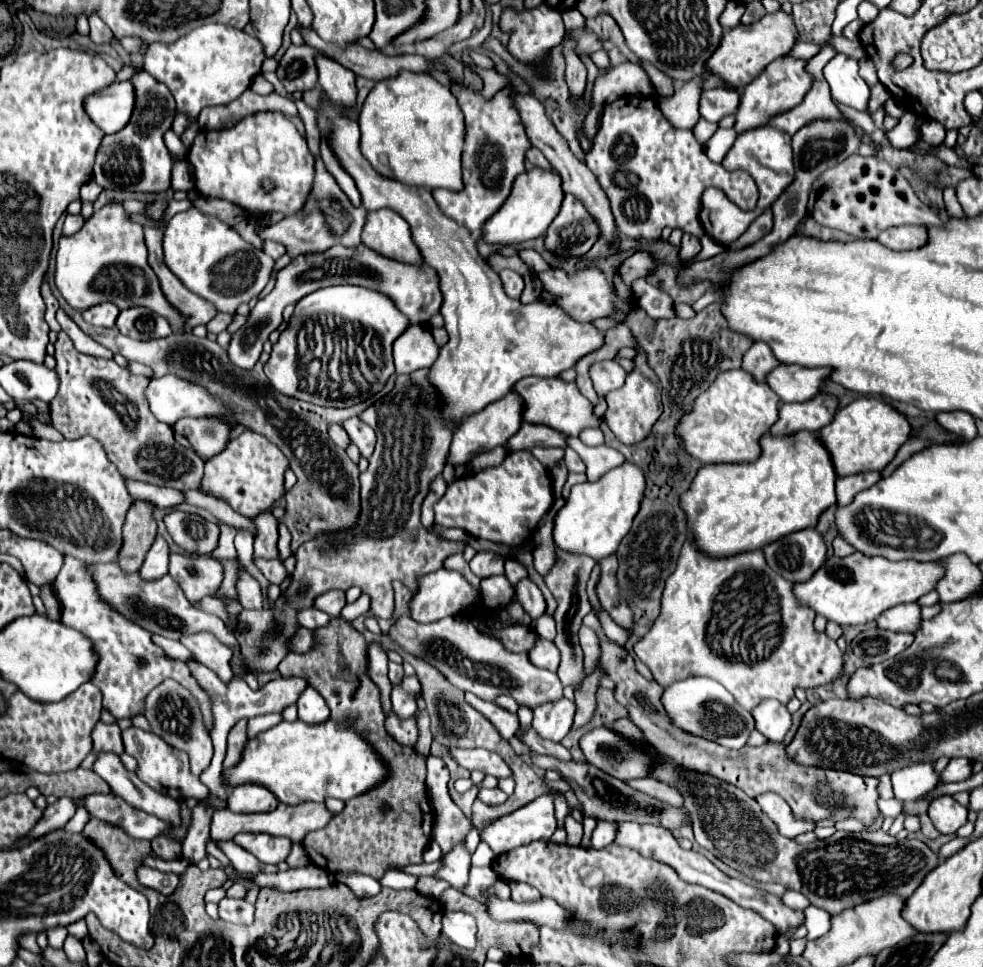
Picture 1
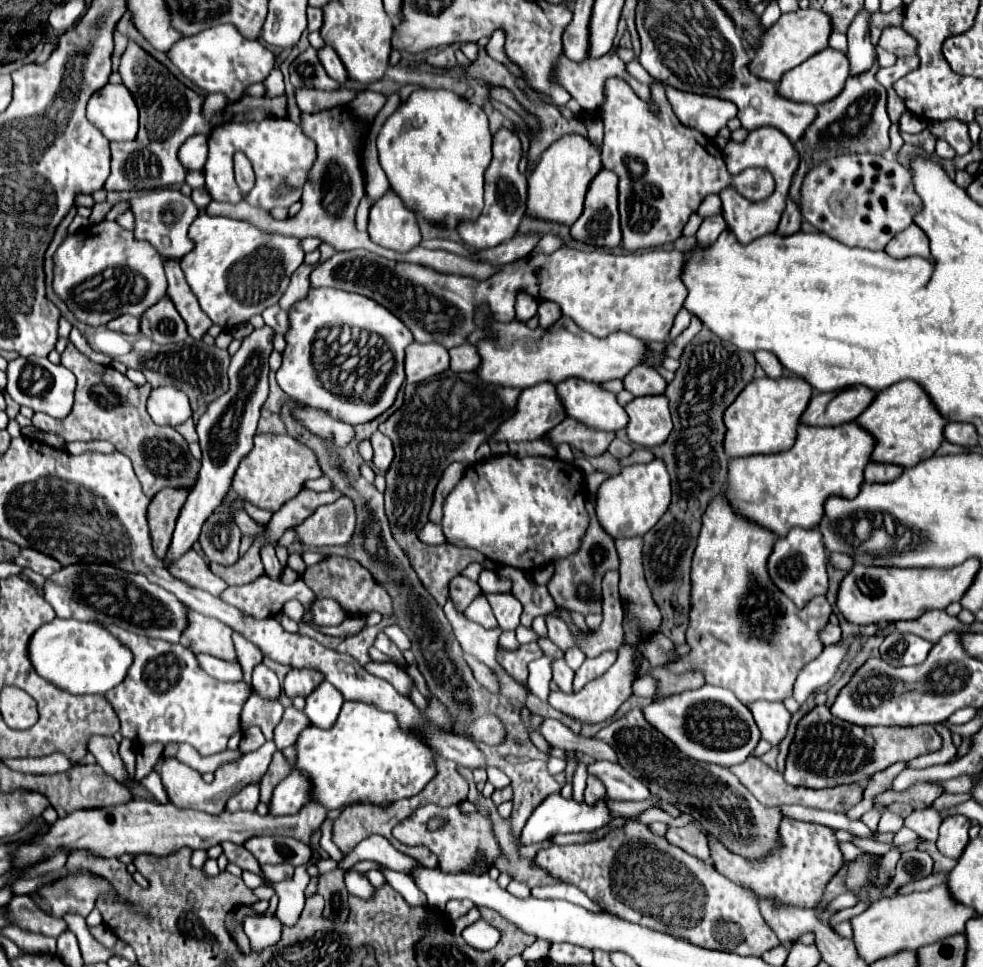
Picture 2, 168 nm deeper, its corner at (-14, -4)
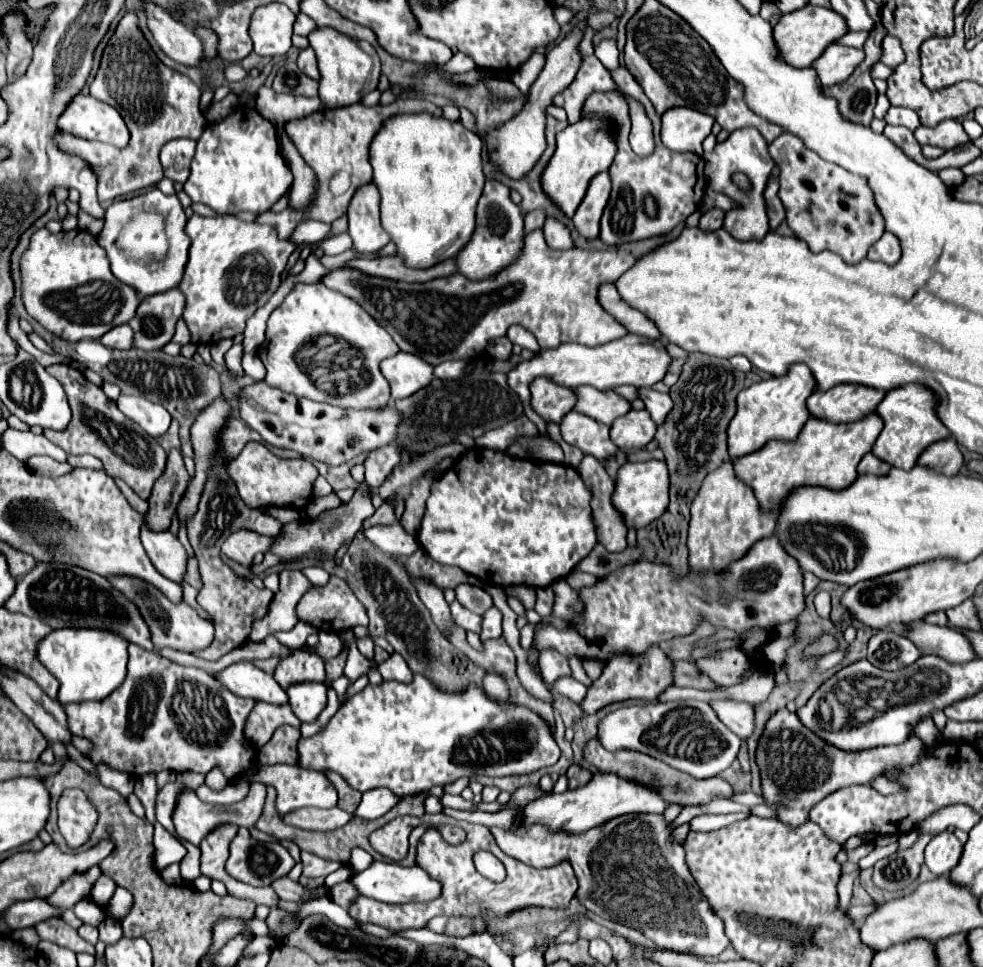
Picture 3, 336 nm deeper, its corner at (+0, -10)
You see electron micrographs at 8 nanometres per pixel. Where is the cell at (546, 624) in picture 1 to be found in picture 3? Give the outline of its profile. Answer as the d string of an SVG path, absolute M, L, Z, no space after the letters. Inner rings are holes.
M574 678L560 680L560 684L554 684L554 688L558 688L564 696L568 696L576 704L582 702L586 698L586 692L588 692L588 688L584 684L580 684L578 680L574 680Z

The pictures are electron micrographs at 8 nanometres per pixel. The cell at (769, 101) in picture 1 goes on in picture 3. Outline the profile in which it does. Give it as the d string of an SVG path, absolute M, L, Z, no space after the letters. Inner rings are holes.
M832 44L812 64L812 68L816 68L816 72L820 76L820 82L826 88L828 84L844 82L862 62L864 62L864 50L862 48Z

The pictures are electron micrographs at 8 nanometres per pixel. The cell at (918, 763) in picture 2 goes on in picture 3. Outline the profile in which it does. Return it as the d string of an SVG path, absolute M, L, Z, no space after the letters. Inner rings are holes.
M924 718L916 724L914 734L922 741L927 742L928 745L934 745L940 740L940 730L936 728L936 724L934 722L926 722Z

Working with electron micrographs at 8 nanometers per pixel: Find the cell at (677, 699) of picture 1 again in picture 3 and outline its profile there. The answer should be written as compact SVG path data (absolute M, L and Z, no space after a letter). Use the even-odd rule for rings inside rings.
M700 700L650 702L646 706L618 708L600 720L598 740L610 752L642 752L694 778L718 776L736 760L742 744L734 732L728 732L728 728L724 728L724 724L716 720L710 704Z

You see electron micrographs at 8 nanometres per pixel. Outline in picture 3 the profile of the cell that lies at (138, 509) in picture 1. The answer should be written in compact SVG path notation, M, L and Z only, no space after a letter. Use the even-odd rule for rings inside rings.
M178 448L168 452L168 462L166 470L162 476L156 480L152 496L148 498L150 510L146 514L148 526L156 530L168 530L172 514L176 512L176 506L180 504L186 488L188 488L190 476L184 466L182 452Z

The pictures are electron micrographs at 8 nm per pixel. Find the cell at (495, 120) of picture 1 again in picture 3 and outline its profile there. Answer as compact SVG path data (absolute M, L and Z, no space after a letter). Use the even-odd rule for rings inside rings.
M486 180L484 194L478 202L476 210L476 232L464 252L456 258L458 272L464 274L470 280L486 280L508 268L516 262L516 258L522 254L524 248L524 218L520 214L520 208L510 200L508 186Z

